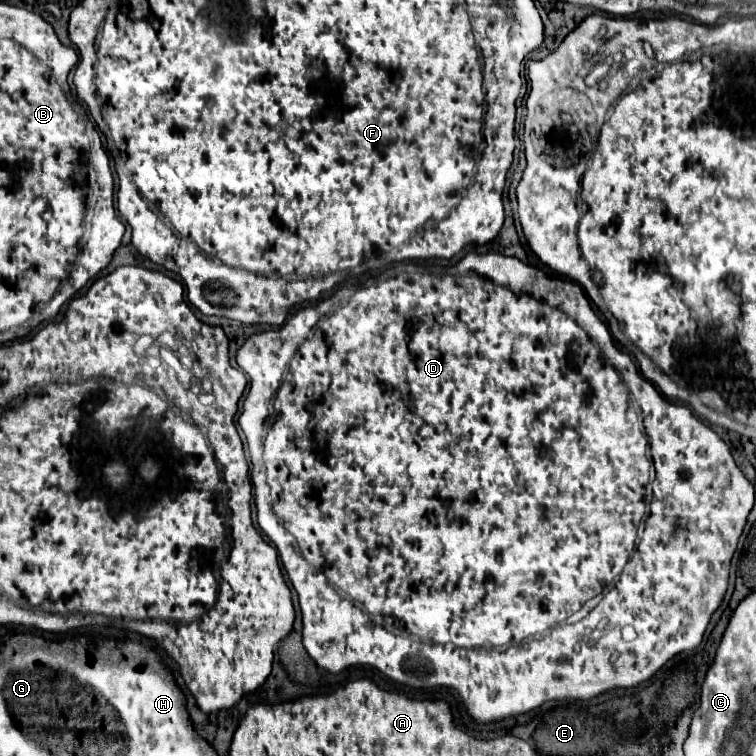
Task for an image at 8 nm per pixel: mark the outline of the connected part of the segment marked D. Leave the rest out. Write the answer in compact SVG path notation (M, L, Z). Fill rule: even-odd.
M496 252L486 254L486 256L470 254L470 262L474 262L472 272L468 272L464 276L450 276L450 274L434 276L434 274L420 274L420 272L410 272L410 270L402 270L402 268L388 268L386 272L376 276L374 285L343 285L334 296L330 296L318 304L310 304L310 306L302 308L300 312L292 314L282 324L280 330L266 330L266 332L258 332L258 334L250 336L236 354L238 366L250 378L250 392L244 400L244 412L242 412L238 423L240 428L244 430L248 450L250 450L250 458L252 458L252 486L254 486L256 510L258 510L258 526L274 542L278 554L282 556L284 570L286 570L294 590L298 592L298 602L300 602L300 610L302 610L302 644L304 644L306 652L310 654L310 658L316 662L316 666L330 672L330 674L340 674L344 668L350 668L350 666L372 666L378 672L382 672L384 676L388 676L390 680L412 686L412 688L440 688L440 686L444 686L444 688L456 690L466 712L470 714L470 718L474 722L486 724L486 722L496 722L496 720L504 720L508 716L516 716L516 714L534 710L548 700L564 700L564 698L590 700L590 698L594 698L602 692L608 692L612 688L632 688L632 686L648 680L650 676L654 676L678 652L694 650L702 642L704 630L706 630L712 614L716 612L716 608L722 604L722 598L726 594L730 560L736 552L736 544L738 544L738 538L744 530L746 516L750 514L750 510L754 506L754 486L746 480L742 470L734 464L734 458L730 454L728 444L714 430L704 426L692 414L692 410L688 406L680 406L680 404L672 404L672 402L664 400L664 396L646 378L642 378L638 374L638 367L630 357L631 355L621 348L616 348L616 342L612 340L607 325L594 314L594 310L590 308L590 302L586 300L586 295L578 284L572 284L568 280L560 280L560 278L550 278L540 268L524 266L518 258L508 258L508 256L502 256ZM554 306L570 306L570 314L562 312ZM630 558L632 558L632 565L626 564Z

